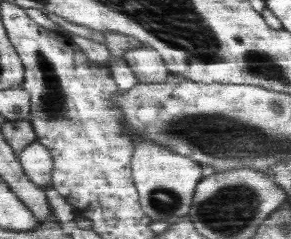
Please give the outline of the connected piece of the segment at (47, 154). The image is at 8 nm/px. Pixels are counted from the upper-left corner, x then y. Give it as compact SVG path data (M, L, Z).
M37 140L24 150L20 159L33 182L39 183L39 186L45 190L47 186L54 186L53 171L55 169L51 148L47 148L45 144Z

